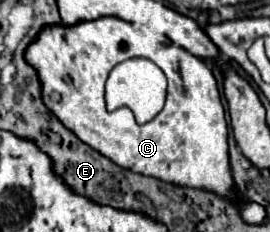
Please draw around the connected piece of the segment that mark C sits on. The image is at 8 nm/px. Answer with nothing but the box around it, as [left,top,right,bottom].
[25,18,235,198]

